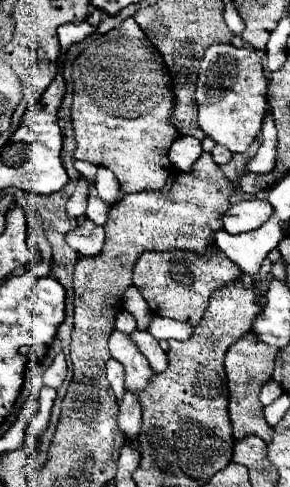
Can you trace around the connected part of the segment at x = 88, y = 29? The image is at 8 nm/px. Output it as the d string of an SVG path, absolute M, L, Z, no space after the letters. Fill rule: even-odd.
M80 22L80 24L64 24L64 26L60 26L58 36L60 36L62 52L68 52L70 46L82 42L82 40L88 38L92 32L94 32L94 28L92 28L88 22Z

